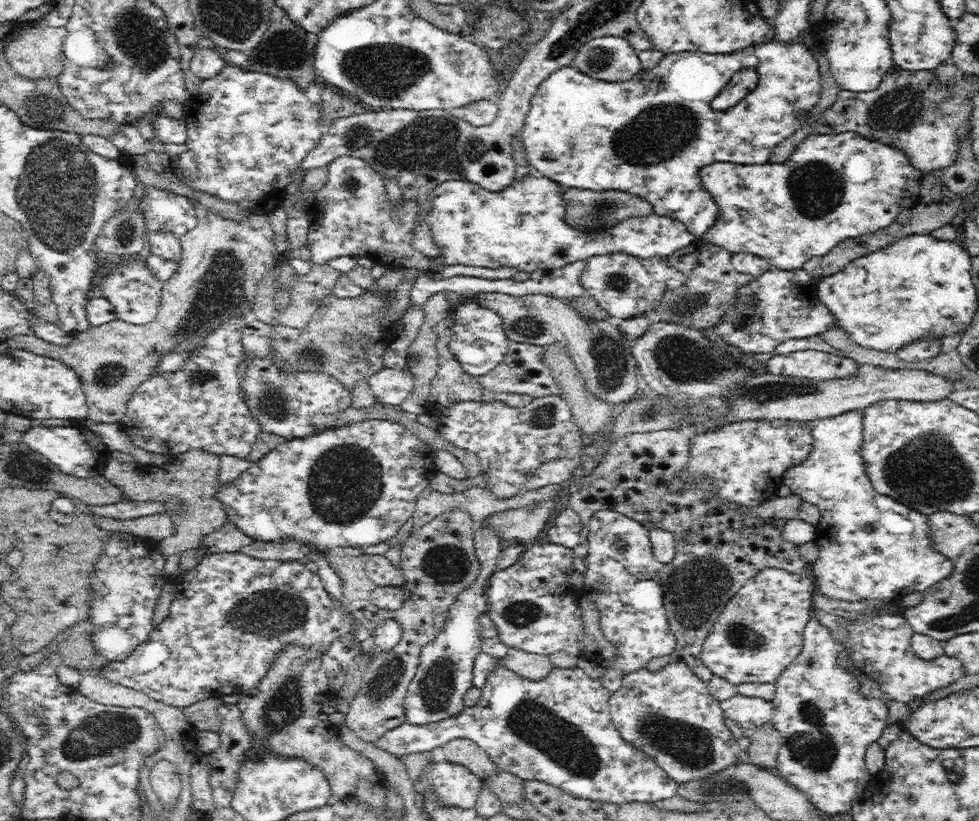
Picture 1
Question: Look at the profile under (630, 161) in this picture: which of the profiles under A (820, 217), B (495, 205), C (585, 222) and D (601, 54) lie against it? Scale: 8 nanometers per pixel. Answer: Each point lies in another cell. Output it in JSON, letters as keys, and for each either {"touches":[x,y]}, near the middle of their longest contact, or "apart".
{"A":{"touches":[710,193]},"B":{"touches":[678,220]},"C":{"touches":[614,188]},"D":{"touches":[603,79]}}

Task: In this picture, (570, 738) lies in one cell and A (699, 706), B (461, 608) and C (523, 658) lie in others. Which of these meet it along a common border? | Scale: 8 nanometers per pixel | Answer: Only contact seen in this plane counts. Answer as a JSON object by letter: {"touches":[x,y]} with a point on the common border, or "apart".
{"A":{"touches":[635,746]},"B":{"touches":[435,721]},"C":{"touches":[522,675]}}

